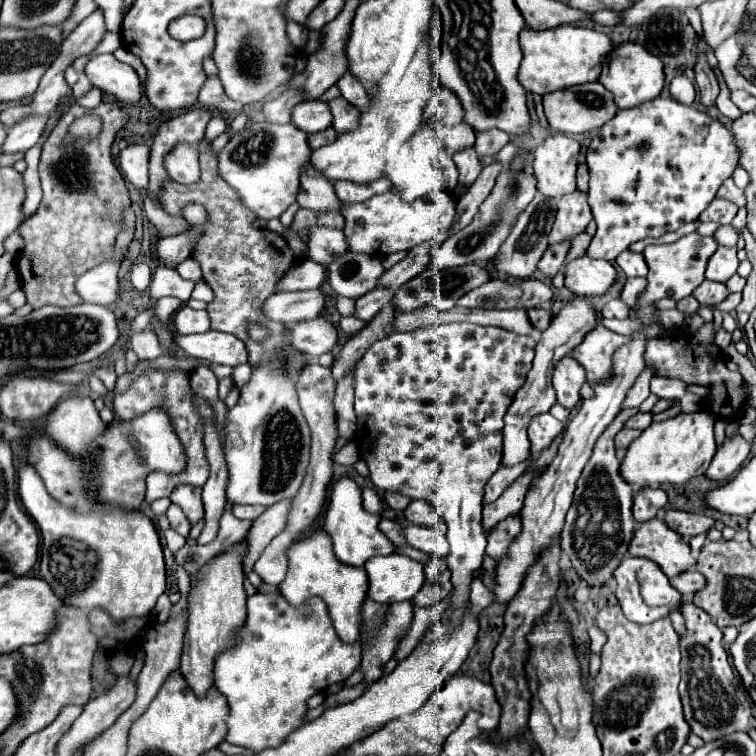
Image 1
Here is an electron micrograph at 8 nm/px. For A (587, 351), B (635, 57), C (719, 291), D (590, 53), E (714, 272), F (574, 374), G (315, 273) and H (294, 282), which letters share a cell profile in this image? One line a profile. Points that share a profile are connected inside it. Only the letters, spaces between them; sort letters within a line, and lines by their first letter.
A
B
C
D
E
F
G H

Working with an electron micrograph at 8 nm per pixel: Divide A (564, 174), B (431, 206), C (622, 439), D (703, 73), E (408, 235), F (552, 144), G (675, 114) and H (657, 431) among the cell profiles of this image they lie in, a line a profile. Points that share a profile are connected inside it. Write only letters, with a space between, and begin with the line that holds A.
A F
B E
C
D
G
H

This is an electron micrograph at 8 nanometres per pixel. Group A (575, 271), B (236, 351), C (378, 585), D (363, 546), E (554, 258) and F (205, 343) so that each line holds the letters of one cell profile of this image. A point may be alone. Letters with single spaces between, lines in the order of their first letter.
A
B F
C
D
E

